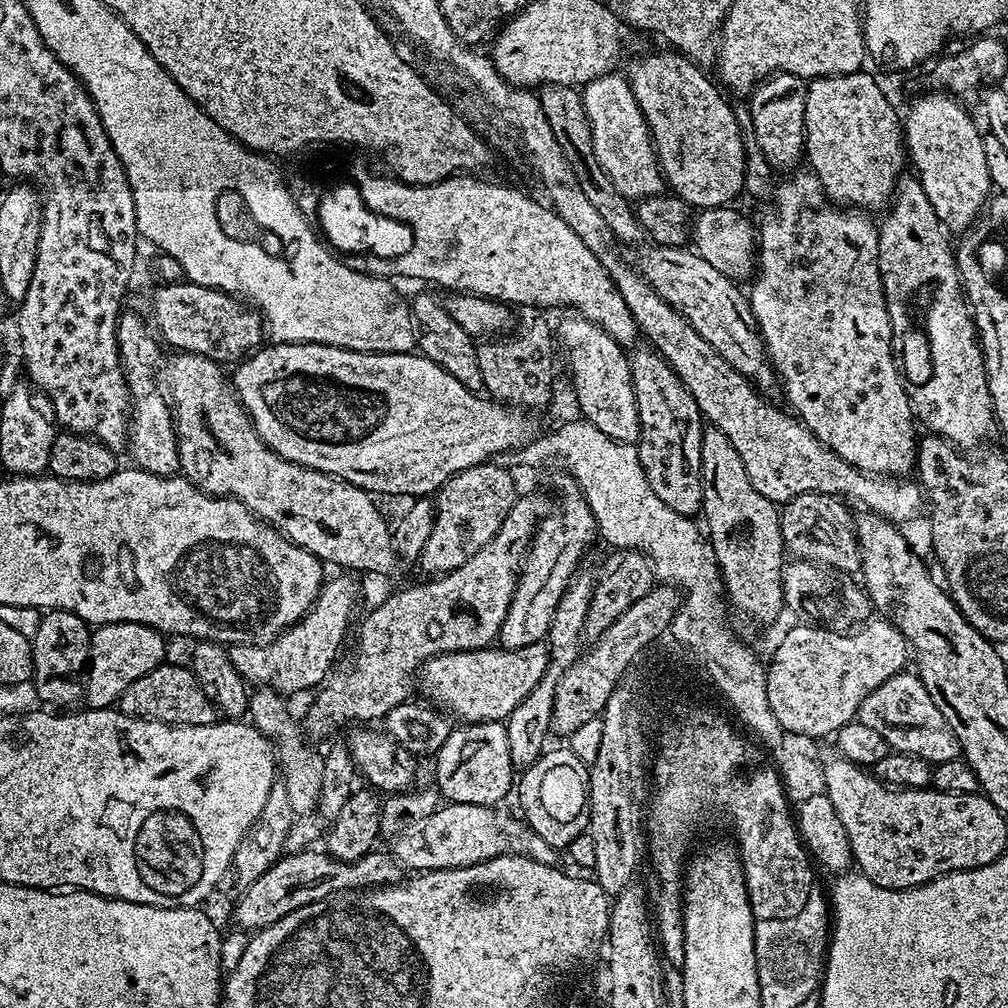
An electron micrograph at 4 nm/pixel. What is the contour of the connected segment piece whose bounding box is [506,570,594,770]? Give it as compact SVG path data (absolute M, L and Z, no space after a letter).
M577 570L570 578L566 590L562 594L562 599L558 602L558 610L554 610L554 618L550 622L550 630L546 637L548 645L546 674L538 682L538 686L534 686L534 690L530 690L530 694L526 694L526 698L522 698L520 705L508 716L506 721L513 769L526 769L544 755L546 751L544 743L547 742L548 736L550 737L552 727L554 694L558 690L558 682L565 670L580 657L586 610L590 610L590 598L594 583L593 573L584 571Z

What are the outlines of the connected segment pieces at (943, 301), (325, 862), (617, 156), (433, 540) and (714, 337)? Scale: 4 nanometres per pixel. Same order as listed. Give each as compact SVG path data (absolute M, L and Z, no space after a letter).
M907 178L899 181L895 197L887 209L884 221L879 221L880 245L878 246L878 270L884 287L884 301L888 303L888 317L892 323L892 355L896 358L896 367L900 369L900 378L904 382L904 389L908 395L908 401L912 403L915 419L928 427L929 433L937 436L945 436L950 443L955 444L961 450L972 450L979 440L988 440L997 431L996 411L992 408L990 398L990 386L988 385L988 371L984 365L984 351L980 349L980 337L976 330L976 322L972 319L972 309L968 307L968 297L964 294L964 284L960 281L960 272L956 268L956 253L954 244L951 244L949 233L940 223L938 214L934 214L934 206L926 198L926 190L922 190L919 179Z
M316 850L288 852L281 856L274 866L270 866L270 870L266 870L266 874L262 874L262 878L258 878L258 882L254 882L254 886L243 889L234 900L235 923L240 923L241 925L237 925L244 930L249 930L248 928L259 930L278 922L283 916L302 906L310 906L310 902L322 902L322 898L330 898L334 894L347 892L353 888L385 888L387 884L401 883L406 876L404 865L388 850L384 850L384 852L371 850L357 860L350 861L339 860L338 857L331 856L324 850L314 851Z
M609 74L583 85L582 95L590 134L594 138L594 154L610 182L618 186L629 202L645 200L665 191L666 181L652 144L652 135L646 118L634 98L634 90L627 75Z
M491 462L455 472L435 493L436 517L430 538L426 538L426 546L422 546L420 551L419 567L424 567L428 574L443 574L474 558L474 554L478 554L478 550L482 550L482 546L486 546L486 542L498 534L498 526L502 526L506 514L510 514L518 499L511 475L513 473L509 469Z
M648 246L640 256L638 271L669 306L685 316L690 326L694 326L694 330L714 346L718 355L738 370L738 374L756 385L761 393L768 394L772 387L777 387L778 377L772 361L768 359L760 327L748 305L748 297L737 281L726 278L726 274L718 274L706 258L687 247Z

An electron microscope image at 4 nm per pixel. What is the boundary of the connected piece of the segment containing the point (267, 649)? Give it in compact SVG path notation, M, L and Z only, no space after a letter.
M336 574L333 578L325 579L320 587L318 598L312 603L312 609L302 617L297 624L290 627L279 636L269 641L268 644L230 644L227 645L230 654L230 662L234 662L234 670L249 686L259 686L261 688L273 688L275 692L289 694L288 692L304 692L307 688L315 689L323 685L328 679L328 673L332 671L337 663L336 655L340 652L340 647L344 644L344 638L348 634L348 623L352 620L352 611L356 608L356 599L360 596L360 588L351 580L351 575Z

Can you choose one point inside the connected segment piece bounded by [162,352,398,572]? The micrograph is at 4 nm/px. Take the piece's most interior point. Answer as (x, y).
(220, 451)

